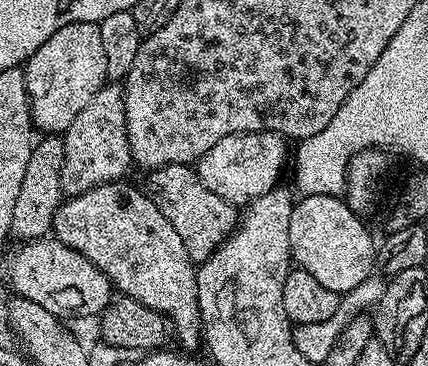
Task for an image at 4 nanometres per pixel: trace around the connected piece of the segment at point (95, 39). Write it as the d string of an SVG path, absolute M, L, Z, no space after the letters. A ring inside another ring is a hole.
M73 22L69 26L61 26L45 46L41 46L30 56L23 68L27 97L31 100L31 123L43 134L62 134L67 131L73 118L89 106L89 102L108 83L105 70L105 50L101 43L101 30L98 24L89 22Z

